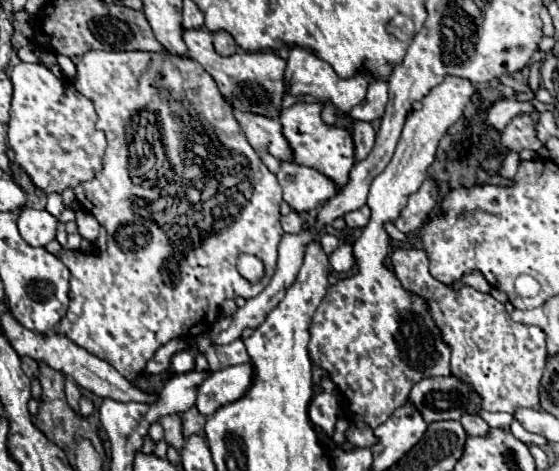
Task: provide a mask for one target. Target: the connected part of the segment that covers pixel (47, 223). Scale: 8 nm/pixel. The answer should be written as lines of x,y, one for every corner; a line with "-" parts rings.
26,207
18,219
18,231
22,239
32,247
44,247
56,237
56,219
46,211

